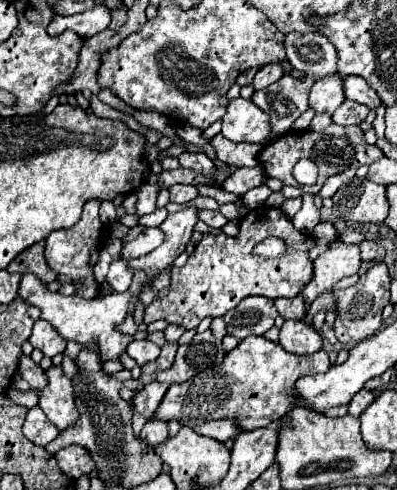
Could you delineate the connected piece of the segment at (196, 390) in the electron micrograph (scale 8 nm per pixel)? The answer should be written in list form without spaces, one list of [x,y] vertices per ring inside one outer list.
[[[246,337],[224,357],[218,367],[210,369],[210,373],[194,375],[194,379],[182,385],[170,385],[152,419],[174,419],[186,427],[194,427],[196,423],[212,419],[232,419],[240,431],[266,427],[274,419],[284,417],[294,405],[294,383],[298,377],[324,373],[328,367],[330,361],[324,349],[316,351],[314,355],[298,357],[284,351],[280,343],[268,341],[266,337]]]

